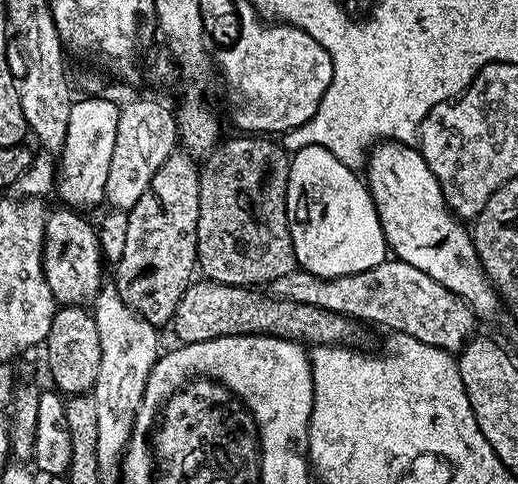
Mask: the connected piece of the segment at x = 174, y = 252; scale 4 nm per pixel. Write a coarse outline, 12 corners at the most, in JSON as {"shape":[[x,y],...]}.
{"shape":[[175,150],[128,209],[119,298],[168,325],[194,283],[199,164]]}

